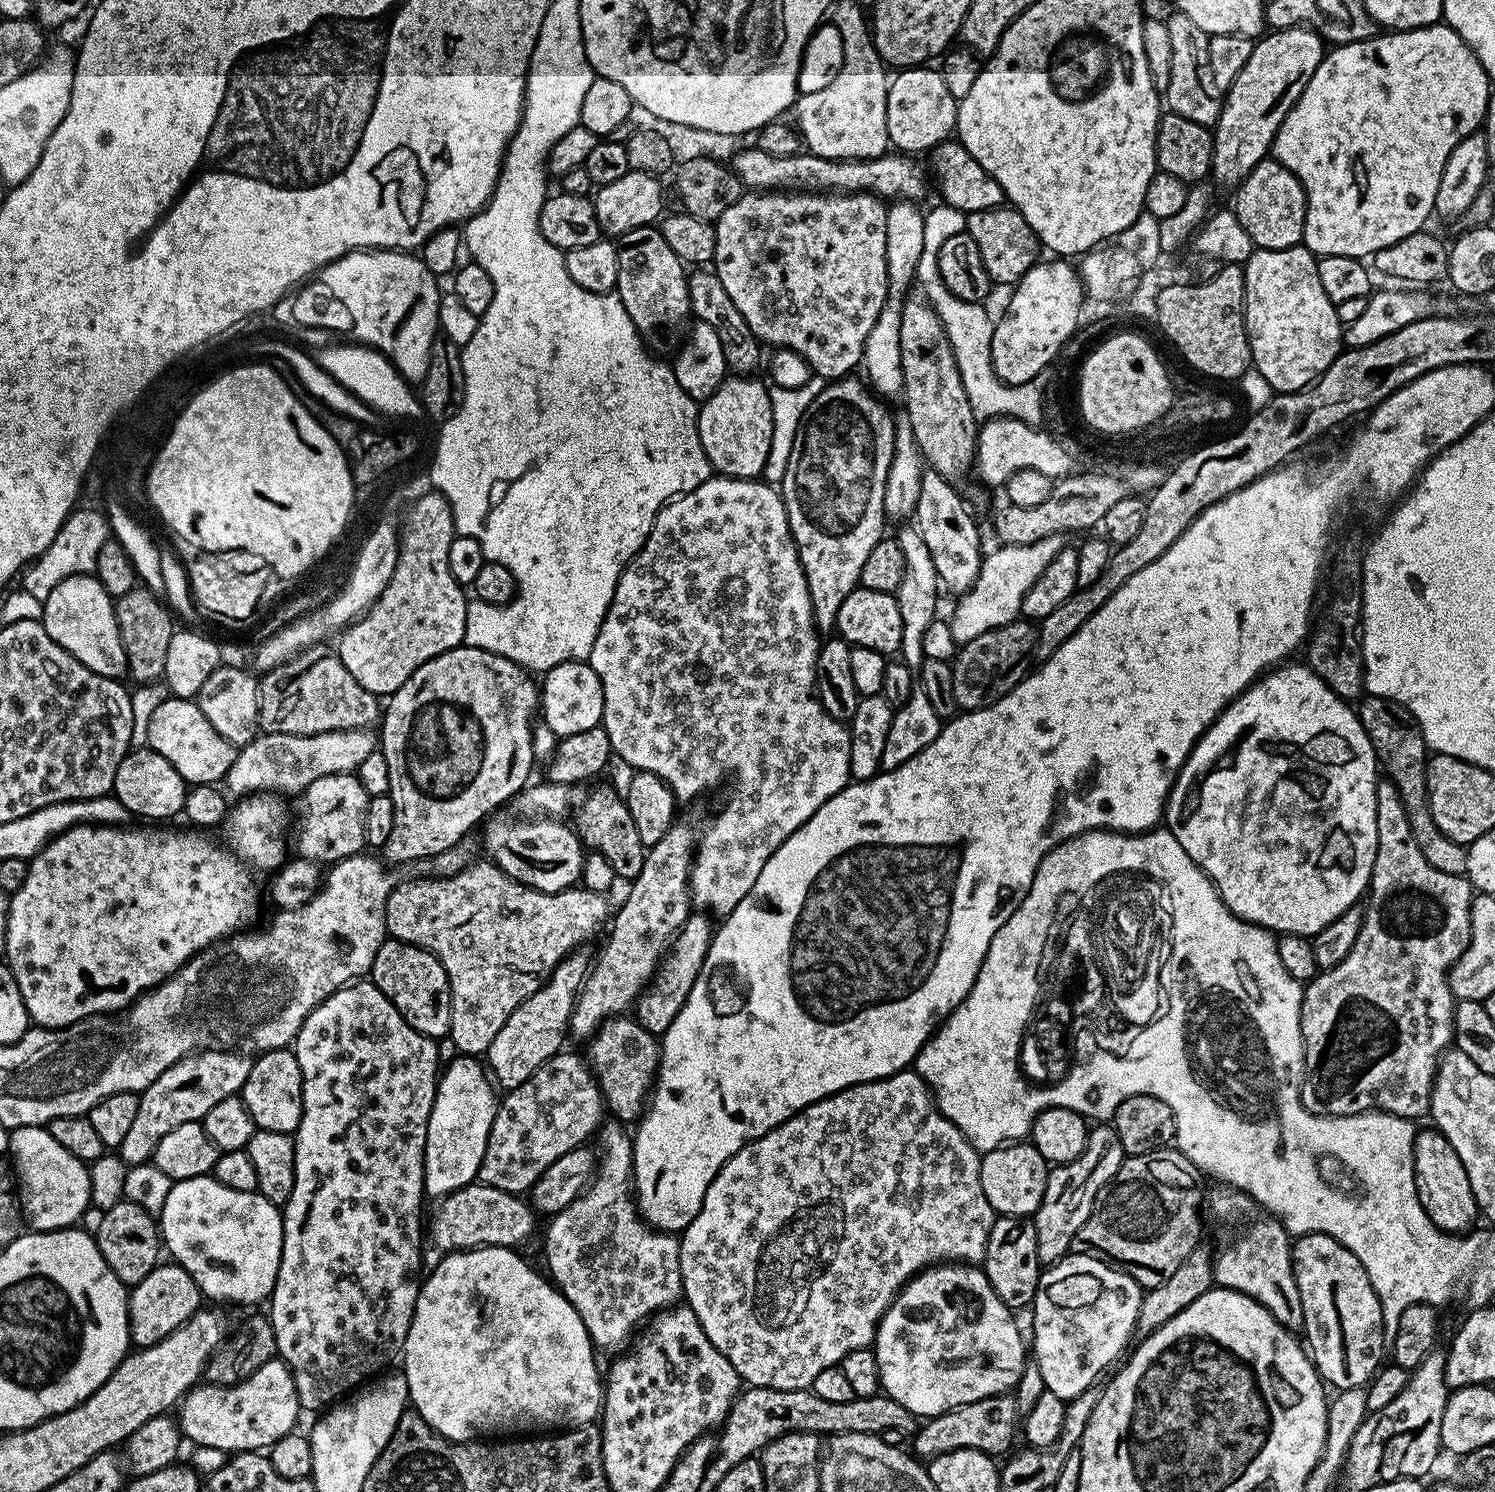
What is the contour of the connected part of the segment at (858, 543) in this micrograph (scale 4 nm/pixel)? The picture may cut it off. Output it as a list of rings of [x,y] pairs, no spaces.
[[[841,378],[825,383],[823,390],[810,402],[790,450],[790,462],[778,491],[784,497],[784,509],[792,538],[800,550],[802,570],[812,599],[812,615],[817,629],[835,629],[836,615],[846,598],[858,587],[862,565],[870,550],[885,535],[883,498],[886,497],[887,475],[894,458],[894,416],[870,391],[863,379]]]

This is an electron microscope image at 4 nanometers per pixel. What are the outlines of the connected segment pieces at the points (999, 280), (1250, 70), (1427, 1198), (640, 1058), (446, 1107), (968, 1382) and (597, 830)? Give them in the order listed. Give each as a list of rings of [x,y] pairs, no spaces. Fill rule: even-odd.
[[[1001,206],[990,210],[978,210],[967,213],[967,231],[978,245],[978,254],[982,254],[982,266],[990,274],[993,285],[1008,284],[1014,286],[1041,259],[1042,245],[1034,234],[1030,222],[1024,215],[1011,206]]]
[[[1310,28],[1272,30],[1253,43],[1246,66],[1223,93],[1224,105],[1212,132],[1210,176],[1220,188],[1235,189],[1271,153],[1272,139],[1325,55],[1325,40]]]
[[[1439,1130],[1432,1132],[1417,1131],[1414,1142],[1414,1170],[1416,1171],[1416,1189],[1418,1202],[1422,1202],[1422,1210],[1434,1222],[1436,1228],[1449,1234],[1464,1234],[1468,1227],[1478,1220],[1476,1199],[1470,1190],[1470,1178],[1466,1178],[1466,1166],[1462,1166],[1462,1158],[1454,1154],[1454,1146]]]
[[[621,1014],[605,1020],[587,1041],[586,1047],[586,1060],[596,1078],[607,1111],[621,1122],[635,1121],[645,1111],[660,1066],[657,1037],[646,1031],[635,1018]]]
[[[460,1054],[457,1057],[457,1060],[449,1062],[448,1069],[445,1072],[443,1069],[439,1077],[434,1106],[428,1119],[424,1191],[429,1197],[443,1198],[473,1183],[479,1177],[486,1146],[492,1139],[492,1123],[498,1107],[497,1089],[485,1065],[481,1061],[480,1065],[475,1055]]]
[[[945,1262],[935,1266],[929,1266],[923,1272],[916,1273],[892,1300],[892,1305],[884,1311],[884,1316],[879,1324],[876,1325],[876,1338],[874,1341],[874,1351],[878,1370],[880,1371],[880,1387],[890,1398],[902,1402],[906,1410],[910,1410],[912,1415],[917,1418],[931,1418],[941,1416],[944,1412],[949,1412],[952,1408],[961,1408],[967,1404],[978,1402],[987,1396],[998,1396],[1008,1394],[1016,1387],[1020,1381],[1020,1375],[1024,1369],[1026,1359],[1026,1346],[1020,1337],[1022,1328],[1012,1321],[1014,1316],[1013,1309],[1007,1308],[998,1298],[998,1294],[990,1286],[988,1275],[984,1273],[983,1267],[973,1266],[968,1262]]]
[[[598,786],[591,792],[590,798],[586,799],[576,812],[574,830],[587,849],[602,853],[611,862],[615,877],[621,877],[624,882],[631,882],[642,870],[646,845],[635,829],[627,803],[612,787]]]

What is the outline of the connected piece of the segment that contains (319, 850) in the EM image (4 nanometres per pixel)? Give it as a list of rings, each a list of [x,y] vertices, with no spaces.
[[[335,772],[322,778],[314,778],[302,793],[304,805],[300,808],[300,837],[294,840],[296,848],[305,860],[315,860],[328,866],[347,856],[365,851],[364,827],[370,799],[362,786],[359,775],[352,772]]]

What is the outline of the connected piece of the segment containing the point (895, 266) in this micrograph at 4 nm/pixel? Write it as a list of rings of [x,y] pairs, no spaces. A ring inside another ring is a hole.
[[[896,200],[889,205],[886,214],[887,298],[873,329],[867,335],[862,361],[873,391],[881,397],[899,397],[904,390],[905,375],[902,374],[901,362],[902,310],[909,295],[908,288],[915,281],[916,268],[925,245],[925,213],[919,208],[913,201]]]

